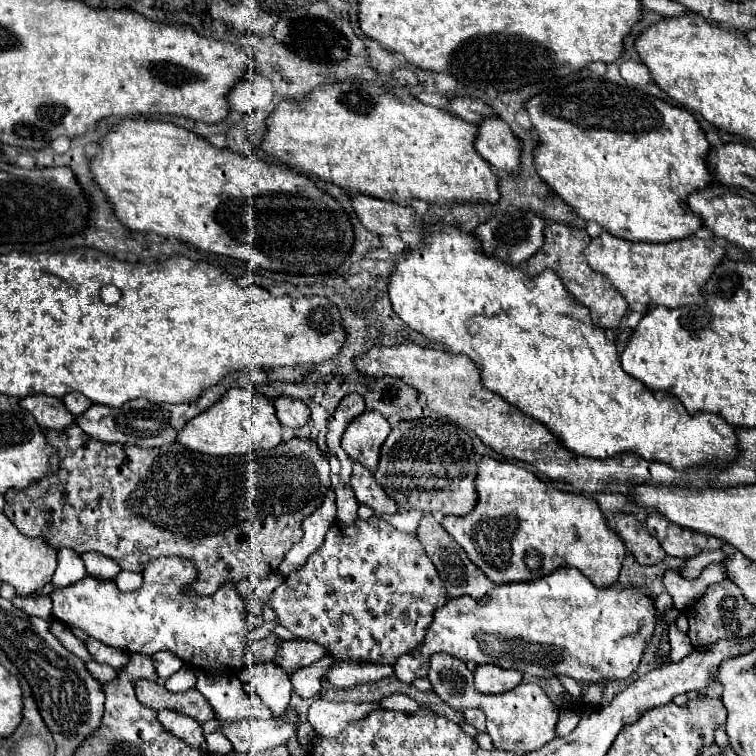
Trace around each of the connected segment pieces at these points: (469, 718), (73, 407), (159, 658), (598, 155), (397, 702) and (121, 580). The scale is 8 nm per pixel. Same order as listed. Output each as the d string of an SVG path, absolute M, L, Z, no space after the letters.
M479 709L463 711L463 719L465 719L465 723L469 723L471 727L475 727L477 733L485 733L485 715L483 715Z
M69 393L69 395L65 395L63 397L63 403L65 403L65 407L77 417L77 415L83 415L89 407L91 407L91 401L89 399L85 399L85 395L81 395L81 393Z
M157 651L157 655L151 657L153 659L153 667L155 667L155 673L161 677L161 679L167 679L167 675L175 673L181 669L181 659L177 659L177 655L169 653L169 651Z
M571 83L563 89L555 89L555 91L547 91L541 95L535 95L527 101L527 111L531 117L533 127L539 131L539 147L535 151L535 169L541 175L541 179L567 203L573 205L575 213L585 219L585 221L595 221L599 223L603 229L607 229L609 233L613 233L615 237L621 239L629 239L629 241L647 241L647 243L667 243L673 239L681 239L681 237L689 237L693 235L697 229L703 227L703 221L699 215L689 211L687 205L687 197L697 191L703 189L707 185L713 183L713 175L709 175L709 169L705 169L705 155L709 155L709 141L705 137L705 133L701 131L699 121L683 107L675 107L665 103L663 99L657 99L653 95L647 95L643 91L633 95L631 87L623 87L617 83L583 83L577 87L577 83Z
M401 693L391 695L391 697L385 697L385 699L381 701L381 705L383 705L385 709L395 709L395 711L405 711L405 713L419 709L419 705L417 705L413 699L409 699L407 695L401 695Z
M121 571L117 577L115 577L115 585L119 591L135 591L139 589L143 583L143 577L141 573L129 573L129 571Z

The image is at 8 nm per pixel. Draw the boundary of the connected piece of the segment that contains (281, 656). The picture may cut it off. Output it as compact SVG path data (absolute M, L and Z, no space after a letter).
M281 641L277 645L275 653L275 663L283 667L287 673L293 673L301 667L307 667L315 661L319 661L325 655L325 649L317 643L307 643L307 641Z

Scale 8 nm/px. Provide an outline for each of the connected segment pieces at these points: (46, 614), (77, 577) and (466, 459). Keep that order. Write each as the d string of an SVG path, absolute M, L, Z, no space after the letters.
M39 595L35 599L33 597L13 597L11 603L33 617L43 617L43 619L51 617L51 597L49 595Z
M71 549L57 551L57 569L51 579L53 589L69 587L69 585L81 581L85 575L87 575L87 571L85 571L85 565L83 565L79 553L75 553Z
M439 417L399 421L399 425L391 429L389 437L381 447L381 459L375 471L375 479L385 489L385 493L397 503L399 511L417 509L423 513L439 511L443 515L465 515L477 505L477 453L473 451L473 439L457 423Z

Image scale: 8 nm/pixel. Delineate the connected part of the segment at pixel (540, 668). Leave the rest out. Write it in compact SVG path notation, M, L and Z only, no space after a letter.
M561 567L561 569L553 571L551 575L541 577L541 579L535 579L535 581L505 583L505 585L501 585L501 587L493 587L493 591L489 591L489 595L485 595L485 597L481 597L481 599L473 599L473 597L469 597L469 595L461 595L461 597L457 597L457 599L449 599L443 607L435 609L433 621L431 621L431 625L427 627L427 633L425 633L423 643L421 643L415 651L411 651L411 653L407 653L407 655L401 655L401 659L393 665L393 667L395 667L395 675L397 675L401 681L411 683L417 675L423 673L421 669L423 669L425 665L429 665L431 655L443 651L443 653L449 653L449 655L461 659L461 661L473 661L473 663L477 663L477 665L491 663L491 665L499 665L499 667L507 667L507 669L513 667L513 669L517 669L517 671L521 671L521 673L537 675L537 677L551 677L551 675L557 675L557 673L565 673L565 675L577 679L579 683L597 683L597 681L599 681L599 683L603 683L603 681L609 683L609 681L613 681L613 679L625 679L625 677L629 677L629 675L637 669L637 665L639 665L639 661L641 661L641 655L643 655L645 647L647 647L649 639L653 637L653 629L655 629L655 605L653 605L653 603L655 603L655 601L653 601L645 591L641 591L641 589L633 589L633 587L625 587L623 591L613 589L613 587L609 587L609 589L597 589L585 575L581 575L579 569Z

